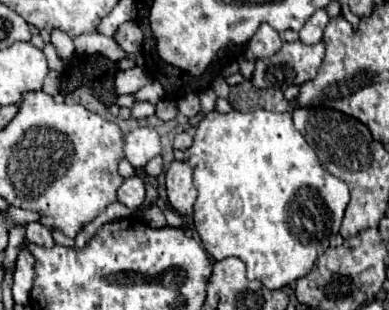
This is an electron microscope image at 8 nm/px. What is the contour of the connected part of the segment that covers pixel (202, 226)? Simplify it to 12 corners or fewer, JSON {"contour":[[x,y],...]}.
{"contour":[[206,113],[184,151],[216,259],[282,289],[348,185],[290,113]]}

